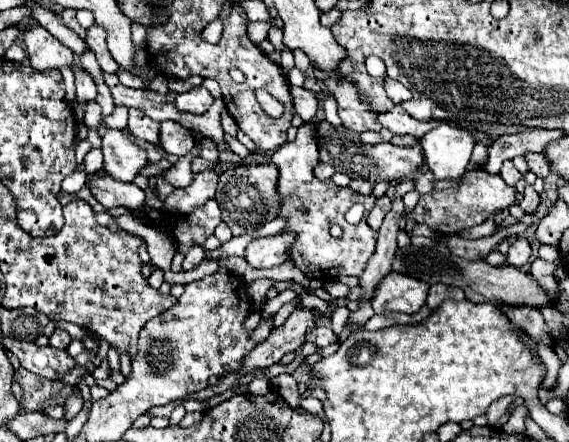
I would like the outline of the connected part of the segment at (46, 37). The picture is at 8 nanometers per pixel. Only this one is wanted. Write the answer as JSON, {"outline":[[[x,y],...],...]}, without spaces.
{"outline":[[[31,25],[25,31],[23,43],[25,43],[25,51],[31,59],[31,67],[37,71],[71,67],[75,61],[73,51],[39,25]]]}

